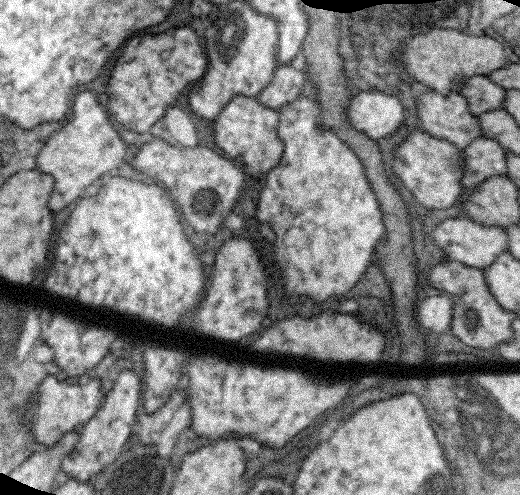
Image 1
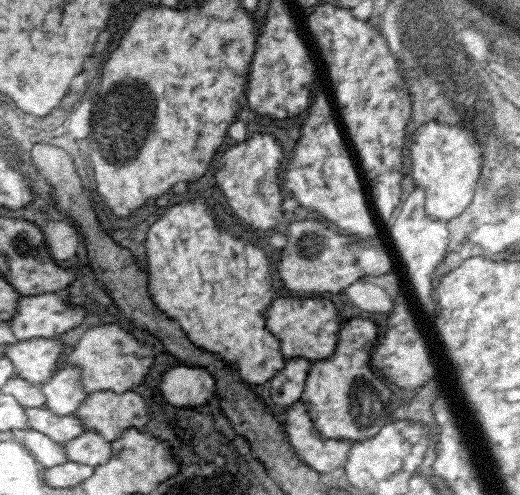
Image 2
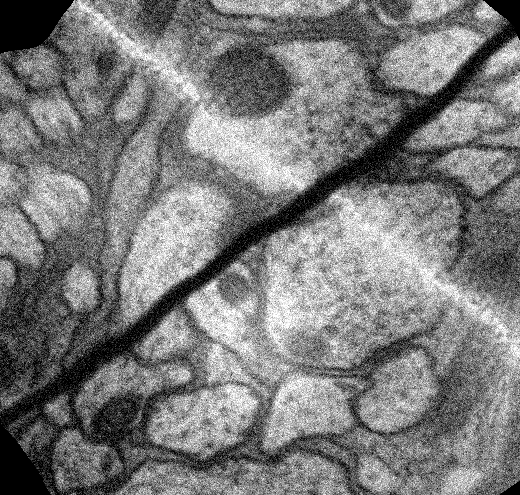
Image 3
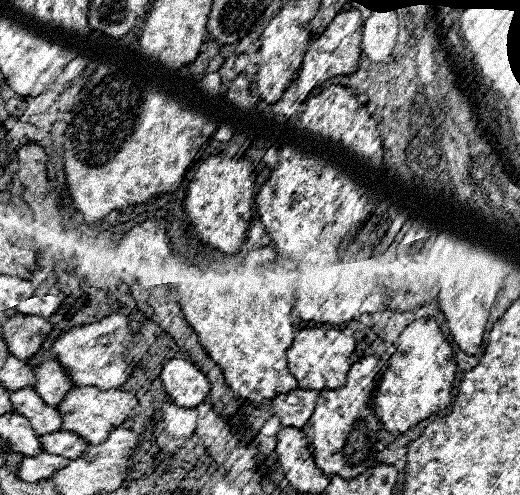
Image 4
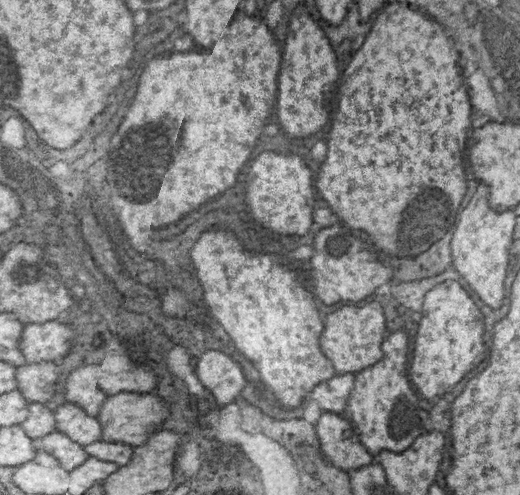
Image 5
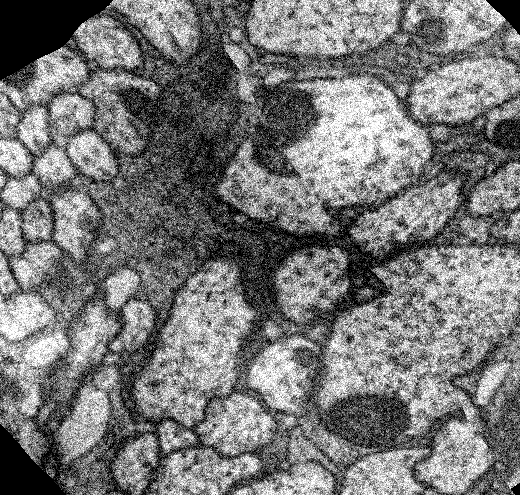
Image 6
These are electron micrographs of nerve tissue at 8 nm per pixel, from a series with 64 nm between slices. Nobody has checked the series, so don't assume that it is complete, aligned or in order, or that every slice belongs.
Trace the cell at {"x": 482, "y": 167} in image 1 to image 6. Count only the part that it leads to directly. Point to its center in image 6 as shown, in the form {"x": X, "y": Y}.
{"x": 37, "y": 220}

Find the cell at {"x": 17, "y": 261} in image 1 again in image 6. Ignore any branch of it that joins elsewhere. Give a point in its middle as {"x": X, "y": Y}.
{"x": 464, "y": 450}

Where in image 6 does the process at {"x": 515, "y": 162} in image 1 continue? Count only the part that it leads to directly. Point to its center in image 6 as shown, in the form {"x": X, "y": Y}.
{"x": 17, "y": 194}

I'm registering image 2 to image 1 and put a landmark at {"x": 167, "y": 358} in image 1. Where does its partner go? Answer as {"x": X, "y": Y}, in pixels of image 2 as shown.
{"x": 287, "y": 32}

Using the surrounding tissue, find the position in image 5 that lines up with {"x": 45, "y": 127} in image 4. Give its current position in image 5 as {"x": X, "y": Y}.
{"x": 87, "y": 170}

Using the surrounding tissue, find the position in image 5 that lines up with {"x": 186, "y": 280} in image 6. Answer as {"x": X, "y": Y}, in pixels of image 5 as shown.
{"x": 207, "y": 302}

